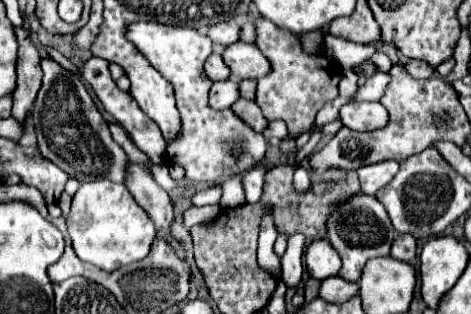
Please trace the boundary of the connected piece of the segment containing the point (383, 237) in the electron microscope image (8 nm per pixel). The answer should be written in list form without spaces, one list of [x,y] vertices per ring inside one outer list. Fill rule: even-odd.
[[[356,193],[352,195],[352,199],[344,199],[344,203],[336,207],[336,211],[326,219],[326,233],[330,245],[338,251],[342,259],[342,269],[338,277],[348,279],[352,283],[360,279],[362,267],[368,259],[390,255],[390,247],[396,237],[396,231],[388,219],[388,213],[384,211],[384,205],[372,195],[364,193]]]

